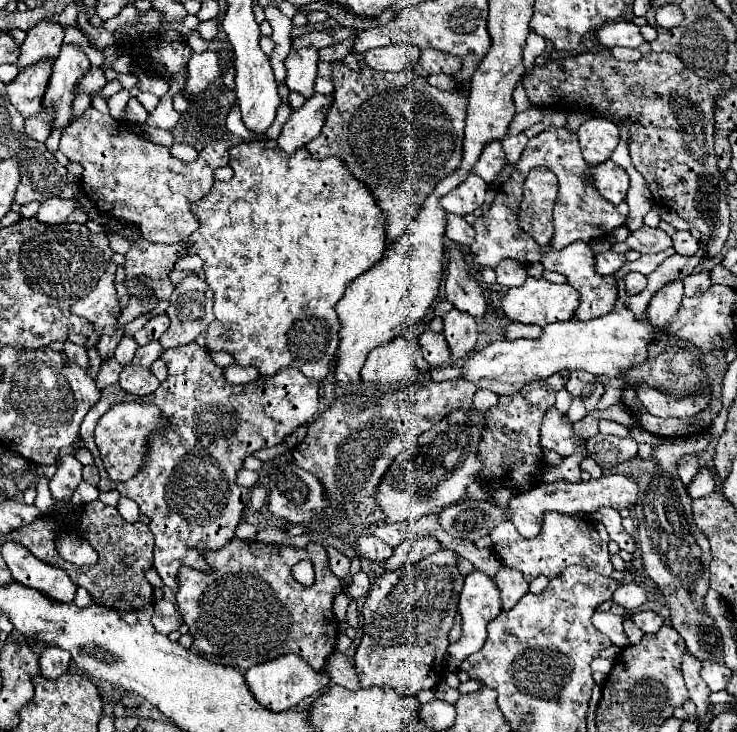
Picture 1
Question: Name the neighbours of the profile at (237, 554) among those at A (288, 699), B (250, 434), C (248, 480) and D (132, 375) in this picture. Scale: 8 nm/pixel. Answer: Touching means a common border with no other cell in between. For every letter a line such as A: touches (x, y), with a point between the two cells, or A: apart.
A: touches (287, 654)
B: touches (200, 570)
C: apart
D: apart

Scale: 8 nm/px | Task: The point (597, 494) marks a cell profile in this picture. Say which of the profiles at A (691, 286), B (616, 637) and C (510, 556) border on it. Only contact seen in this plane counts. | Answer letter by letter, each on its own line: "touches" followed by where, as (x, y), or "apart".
A: apart
B: apart
C: touches (543, 519)

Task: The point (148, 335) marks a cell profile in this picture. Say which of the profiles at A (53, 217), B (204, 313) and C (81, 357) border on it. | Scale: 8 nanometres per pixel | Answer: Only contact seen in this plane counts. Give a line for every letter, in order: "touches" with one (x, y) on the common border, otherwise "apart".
A: apart
B: touches (168, 325)
C: apart

